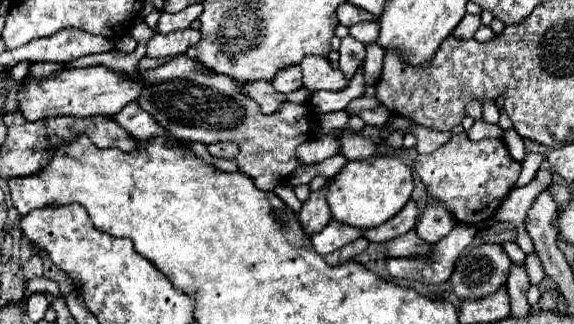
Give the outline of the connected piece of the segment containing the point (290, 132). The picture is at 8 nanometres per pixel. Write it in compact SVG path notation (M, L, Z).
M177 55L171 61L155 67L155 69L139 71L135 75L135 79L143 81L143 91L137 97L137 103L141 105L141 109L147 111L175 139L199 141L199 143L219 143L219 141L237 143L241 147L241 151L237 155L239 171L249 175L259 189L273 191L277 185L287 183L289 177L293 175L293 171L301 165L295 157L295 149L313 135L313 131L311 131L313 113L311 113L309 105L297 105L297 103L287 101L275 115L263 115L259 105L251 97L237 91L235 83L229 77L211 73L201 63L191 61L187 55Z

